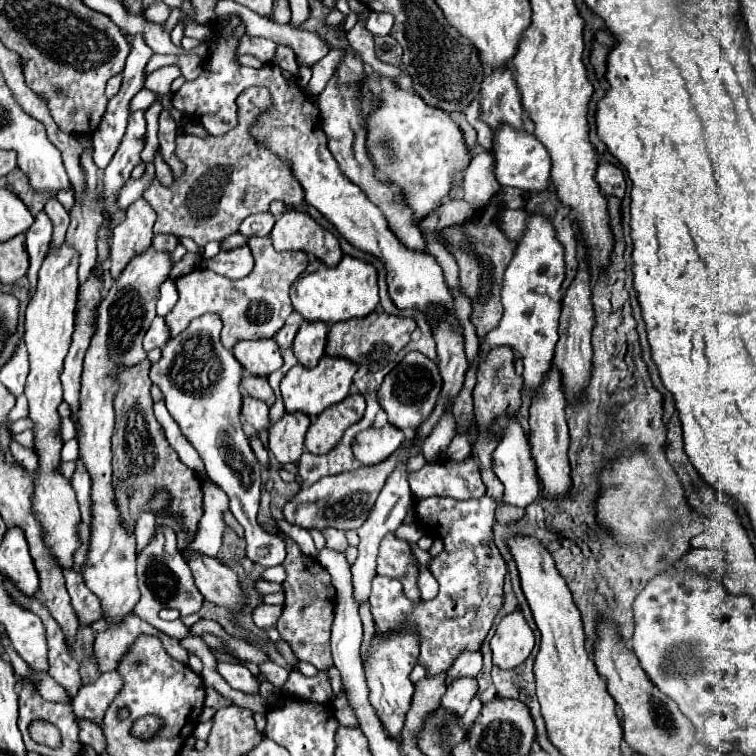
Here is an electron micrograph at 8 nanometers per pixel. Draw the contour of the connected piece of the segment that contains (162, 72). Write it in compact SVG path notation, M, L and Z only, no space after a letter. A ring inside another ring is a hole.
M163 66L147 76L145 86L153 90L157 96L165 96L171 92L171 82L177 78L177 74L179 74L177 66Z

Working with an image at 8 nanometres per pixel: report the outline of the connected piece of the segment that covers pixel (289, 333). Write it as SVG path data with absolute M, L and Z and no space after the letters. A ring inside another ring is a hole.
M285 324L285 326L277 332L275 340L277 340L279 348L289 348L289 346L293 344L293 338L295 338L297 328L299 328L299 324Z

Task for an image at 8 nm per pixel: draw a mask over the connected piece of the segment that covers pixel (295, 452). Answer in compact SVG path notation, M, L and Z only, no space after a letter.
M297 412L297 416L285 414L279 422L275 422L269 428L269 450L273 452L277 462L281 462L281 464L299 462L299 458L305 450L303 438L305 438L309 424L311 424L309 418L301 416L301 412Z

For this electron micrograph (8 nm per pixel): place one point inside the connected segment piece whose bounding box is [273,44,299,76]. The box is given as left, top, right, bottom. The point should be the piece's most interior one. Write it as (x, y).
(284, 56)

